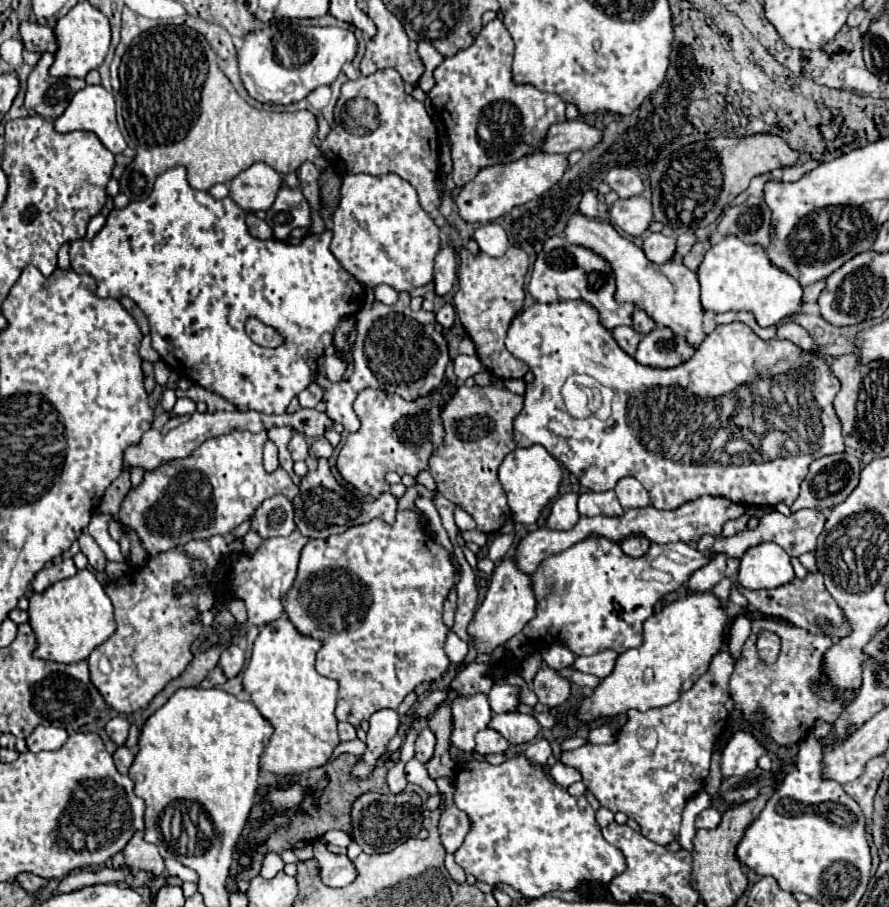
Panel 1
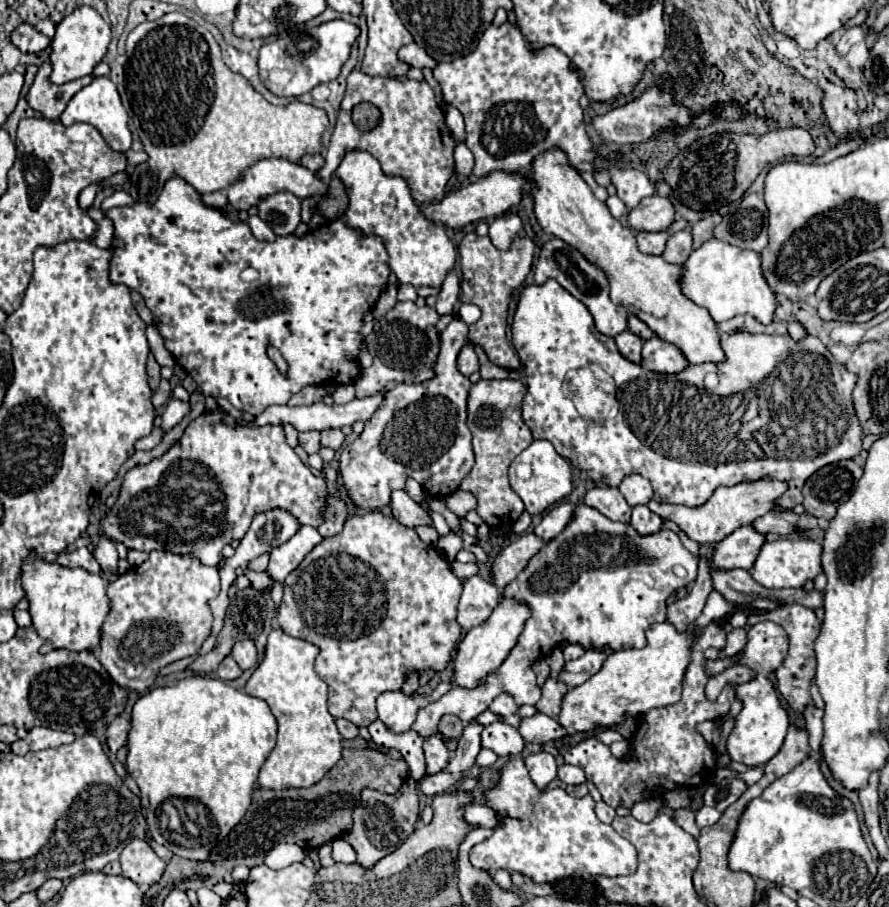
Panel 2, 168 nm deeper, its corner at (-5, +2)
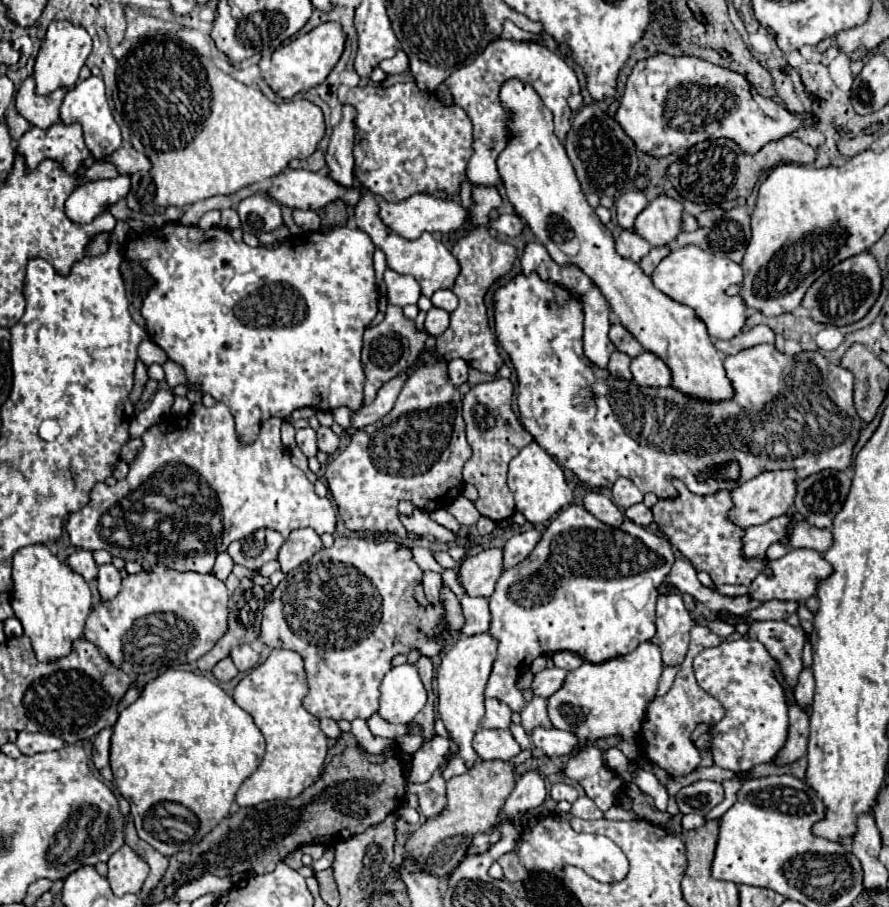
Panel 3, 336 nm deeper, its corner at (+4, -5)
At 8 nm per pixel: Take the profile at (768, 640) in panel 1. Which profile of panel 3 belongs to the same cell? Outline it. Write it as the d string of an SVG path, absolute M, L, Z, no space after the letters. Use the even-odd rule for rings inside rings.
M753 639L721 641L719 647L701 651L693 667L697 683L725 707L725 717L709 731L713 763L739 773L771 761L787 741L789 717L785 689L773 673L775 659L769 651Z

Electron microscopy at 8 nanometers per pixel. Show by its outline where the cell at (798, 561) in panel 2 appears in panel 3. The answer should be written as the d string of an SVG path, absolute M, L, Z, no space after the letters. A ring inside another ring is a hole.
M789 549L789 553L777 561L769 561L767 565L773 571L773 577L757 575L757 579L749 587L749 595L761 603L777 599L777 601L805 601L817 593L817 587L823 579L833 573L833 567L823 559L819 551L813 549Z

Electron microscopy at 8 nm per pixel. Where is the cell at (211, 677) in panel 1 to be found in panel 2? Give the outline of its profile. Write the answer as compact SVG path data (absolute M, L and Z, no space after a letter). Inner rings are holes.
M226 656L226 658L222 660L222 664L218 666L218 670L216 670L216 676L218 676L220 680L236 680L240 674L242 674L242 670L240 670L238 664L232 660L232 656Z

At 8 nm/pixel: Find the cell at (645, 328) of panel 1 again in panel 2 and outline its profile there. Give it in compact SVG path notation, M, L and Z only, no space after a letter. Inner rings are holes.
M634 314L628 316L628 330L634 332L636 336L640 336L642 340L648 340L648 338L654 334L654 332L652 332L652 330L650 330L638 316L634 316Z

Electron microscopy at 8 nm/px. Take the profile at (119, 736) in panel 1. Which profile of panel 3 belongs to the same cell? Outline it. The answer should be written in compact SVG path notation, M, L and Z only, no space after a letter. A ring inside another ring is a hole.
M103 729L93 741L93 765L97 769L109 765L109 745L111 745L111 729Z

